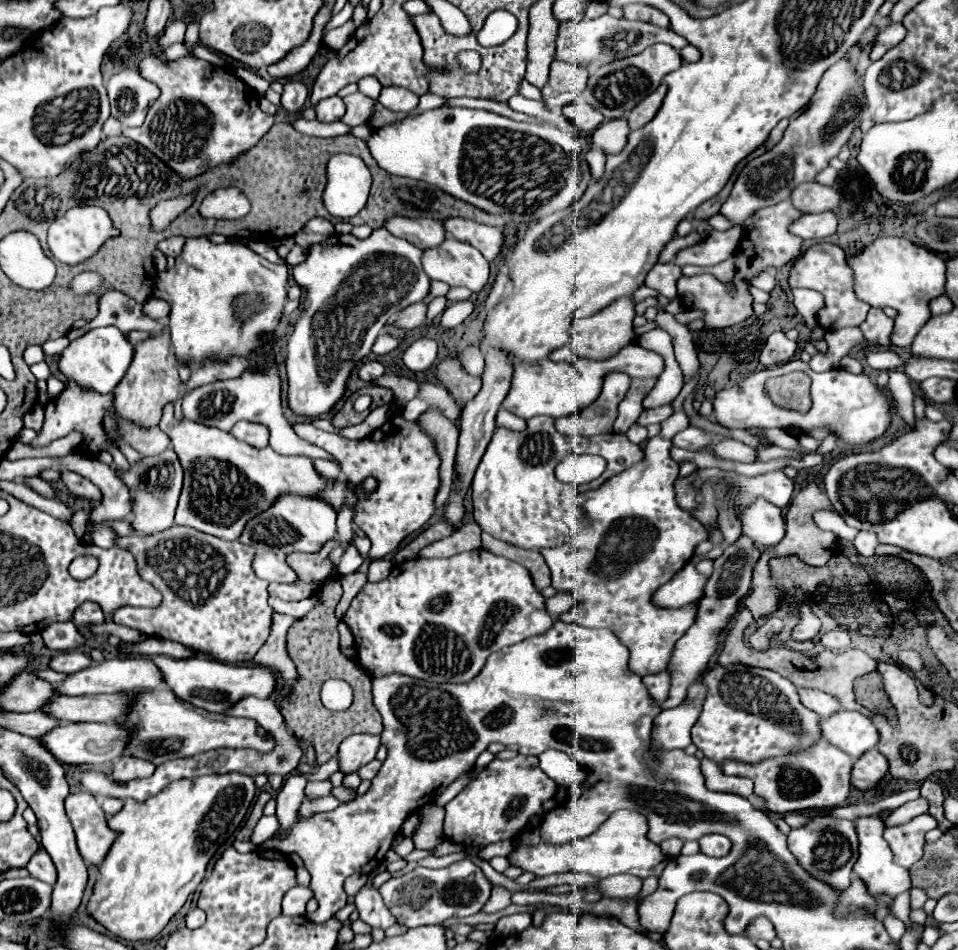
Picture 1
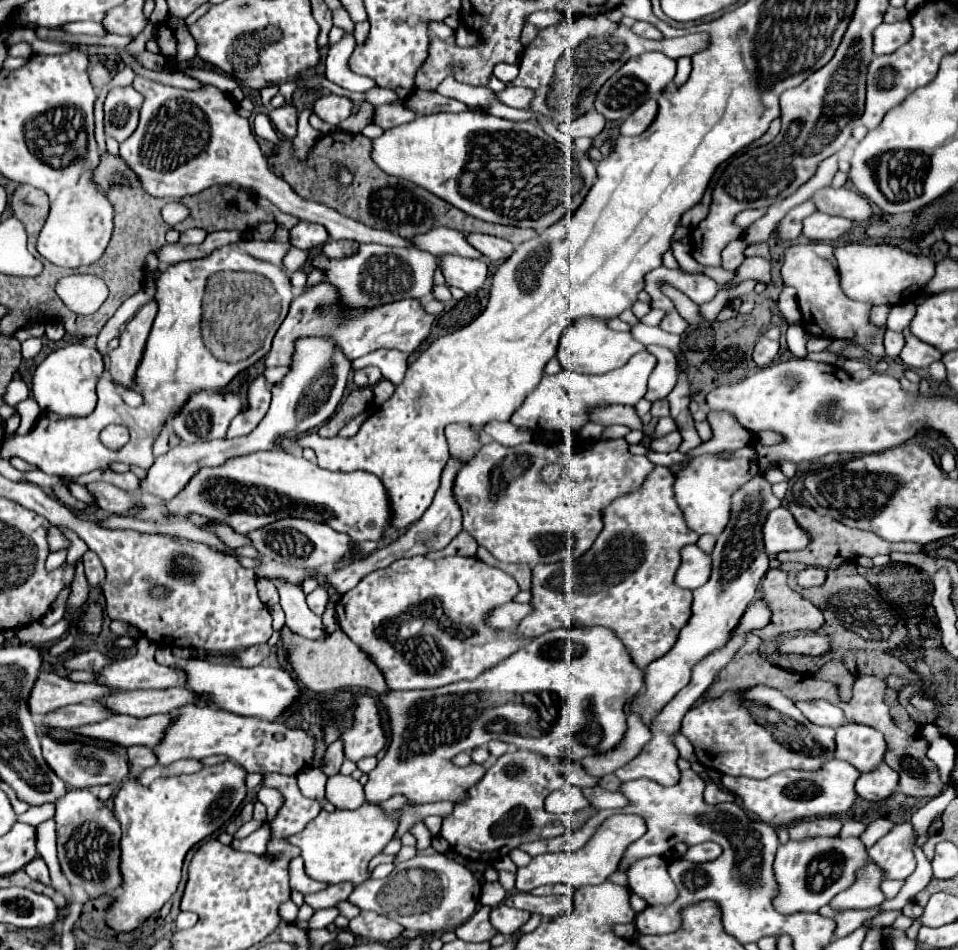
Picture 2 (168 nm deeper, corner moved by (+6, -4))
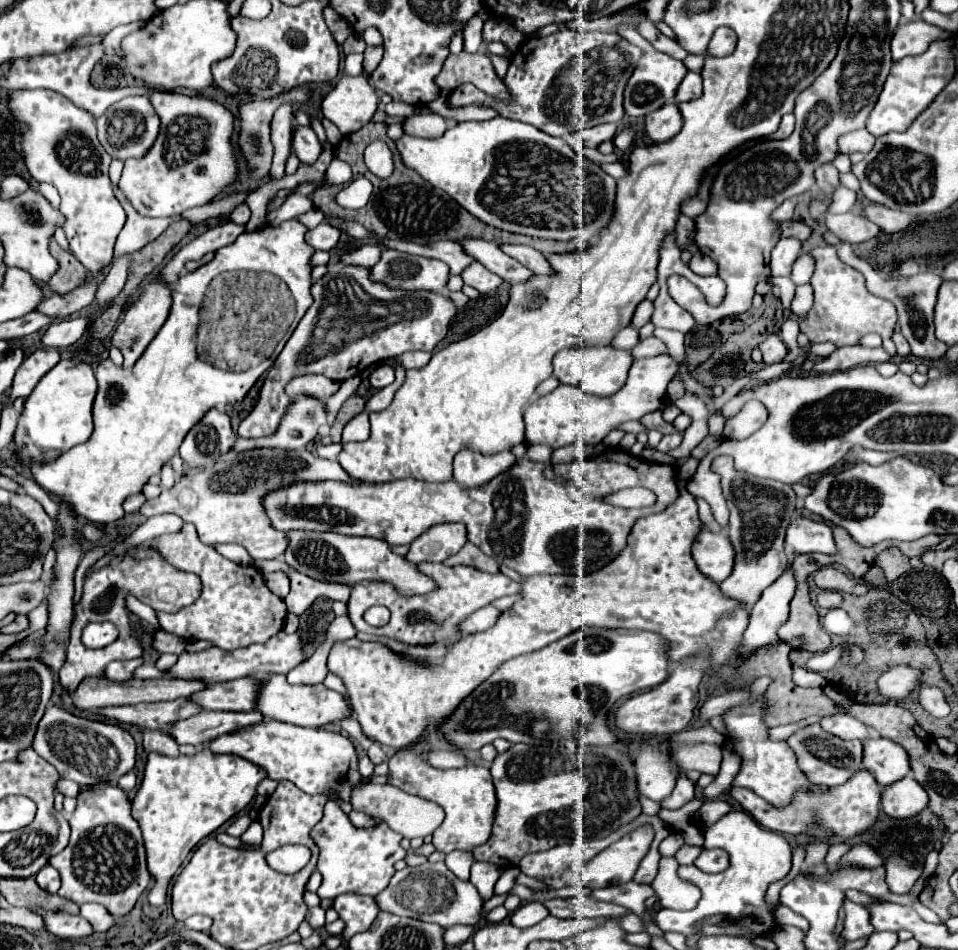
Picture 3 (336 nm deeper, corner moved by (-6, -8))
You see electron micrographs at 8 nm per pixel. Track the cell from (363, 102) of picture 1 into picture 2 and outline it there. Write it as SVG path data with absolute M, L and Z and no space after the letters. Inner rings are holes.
M398 103L398 105L380 105L376 109L376 115L374 115L374 123L380 125L382 129L392 129L396 125L410 123L412 119L416 119L416 113L410 111L402 103Z

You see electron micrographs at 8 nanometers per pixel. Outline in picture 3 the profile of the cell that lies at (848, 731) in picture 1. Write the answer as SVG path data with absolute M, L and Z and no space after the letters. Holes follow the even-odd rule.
M876 737L862 741L864 745L864 767L874 775L880 787L886 787L910 773L908 753L902 745L894 743L892 739Z

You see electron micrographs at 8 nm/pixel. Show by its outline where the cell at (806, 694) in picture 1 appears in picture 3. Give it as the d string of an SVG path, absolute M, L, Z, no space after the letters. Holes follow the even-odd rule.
M832 715L832 717L824 717L822 719L822 729L832 733L832 735L838 735L840 739L868 739L870 737L870 731L864 723L860 723L858 719L850 717L850 715Z

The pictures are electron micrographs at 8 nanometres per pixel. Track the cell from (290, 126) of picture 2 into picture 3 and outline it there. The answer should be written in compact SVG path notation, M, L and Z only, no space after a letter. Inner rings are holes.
M302 125L294 127L292 147L302 163L314 163L322 151L320 141L318 141L316 133L312 131L312 127L302 127Z

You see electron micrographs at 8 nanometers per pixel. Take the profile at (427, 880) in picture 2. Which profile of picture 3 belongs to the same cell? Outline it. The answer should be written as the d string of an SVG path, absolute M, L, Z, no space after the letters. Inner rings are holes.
M426 861L420 867L406 867L402 871L396 871L390 885L380 895L376 895L374 901L378 903L380 911L400 917L414 917L426 923L438 923L444 929L452 925L476 925L482 917L480 913L484 905L484 899L480 897L478 889L470 881L456 879L444 861L438 863Z

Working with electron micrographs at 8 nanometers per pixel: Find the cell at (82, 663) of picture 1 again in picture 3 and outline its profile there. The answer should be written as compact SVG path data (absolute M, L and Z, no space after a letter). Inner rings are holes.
M142 659L108 663L104 677L110 679L110 681L126 681L126 679L132 679L132 673L134 673L134 669L136 669L138 665L142 665Z

